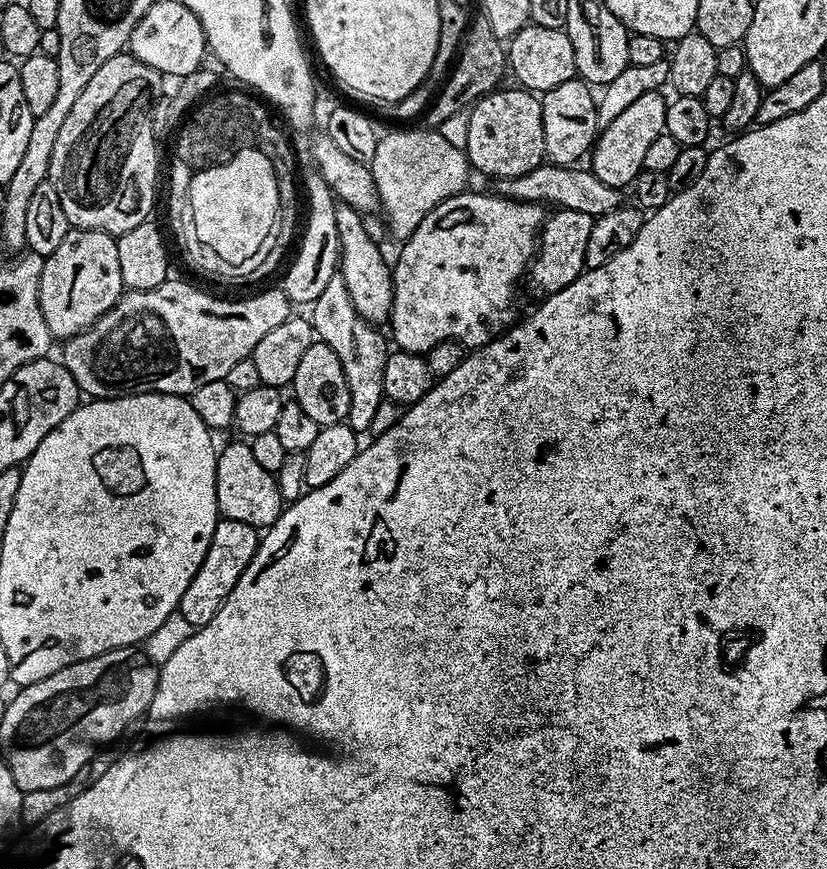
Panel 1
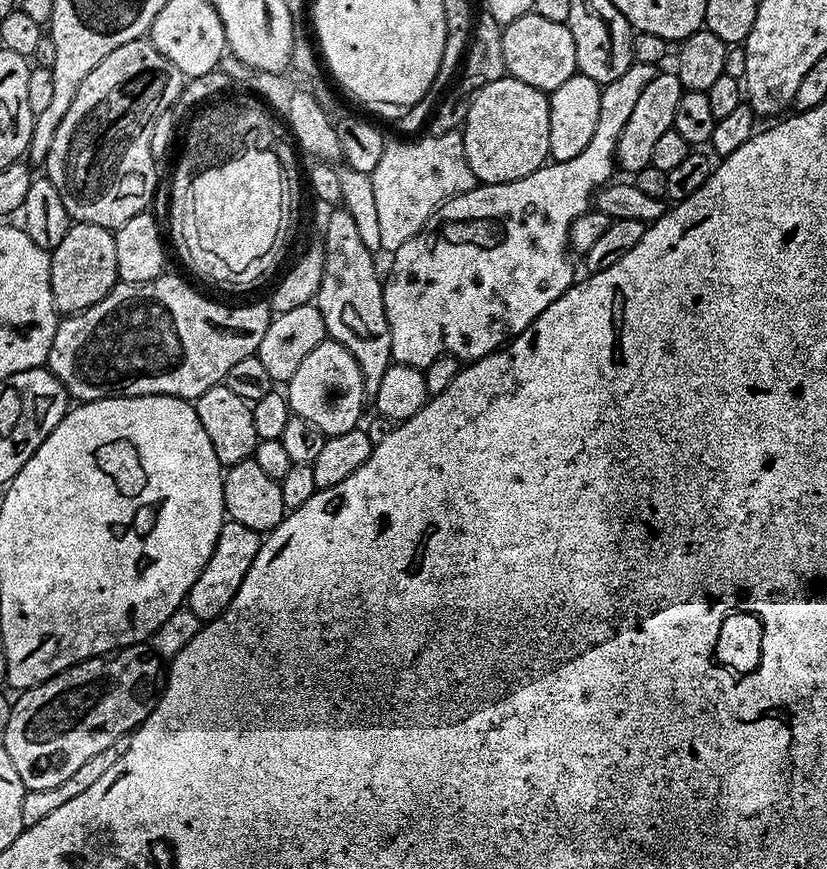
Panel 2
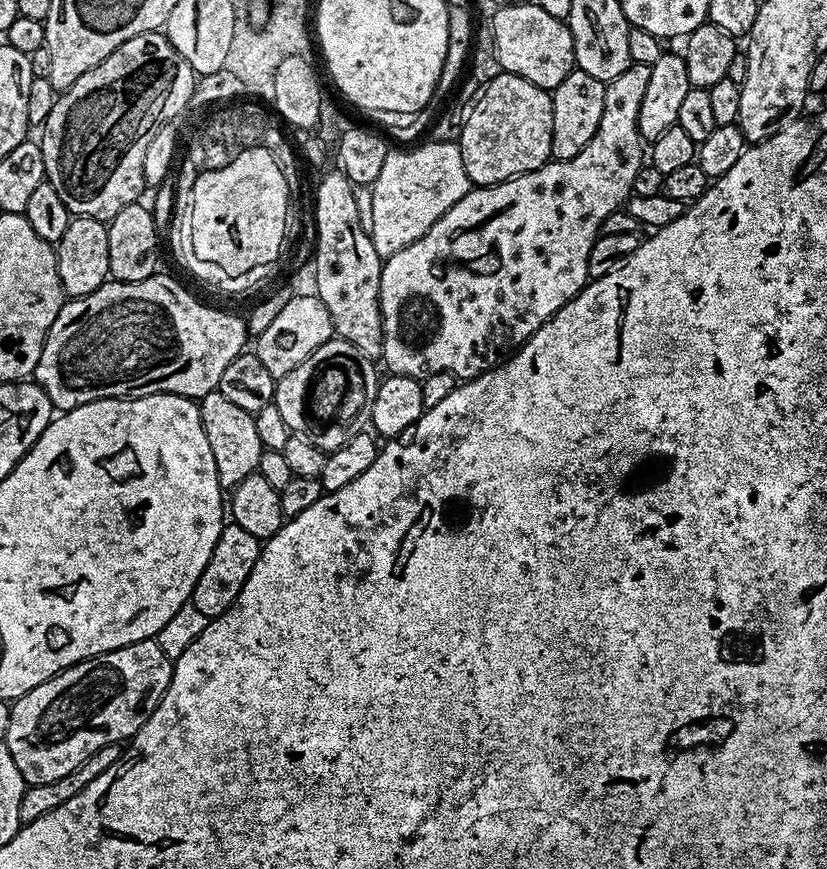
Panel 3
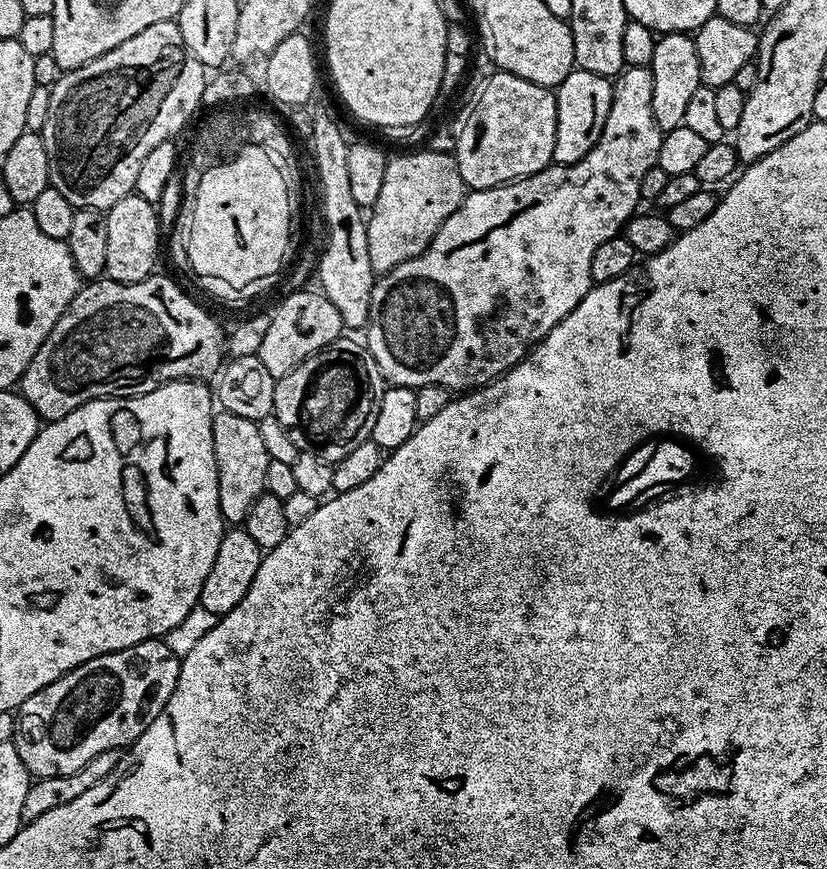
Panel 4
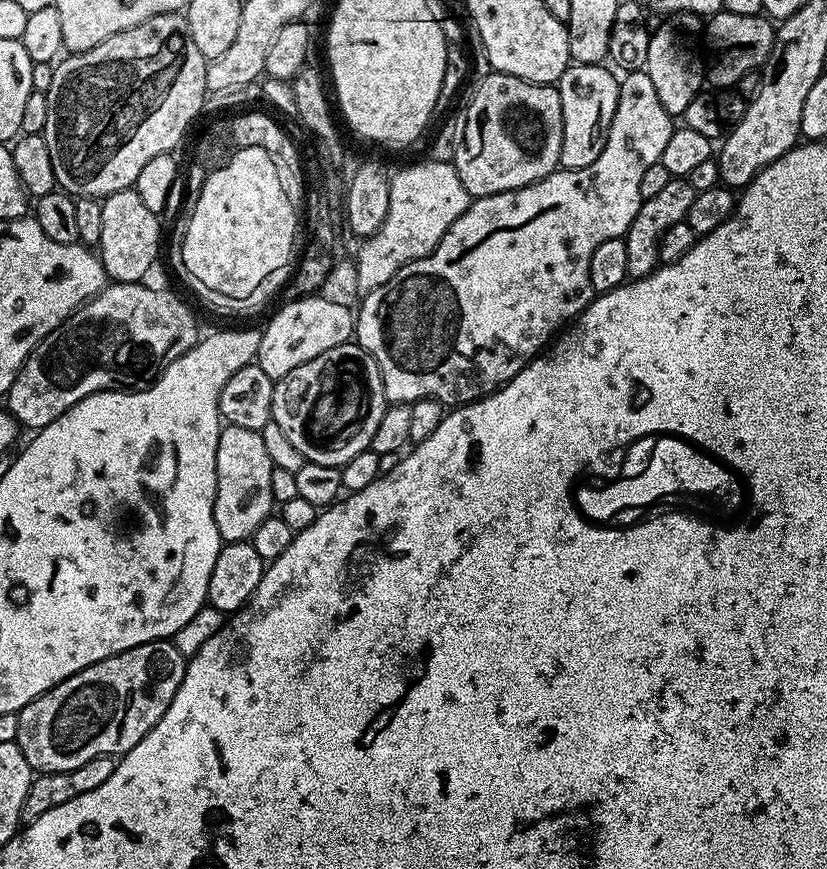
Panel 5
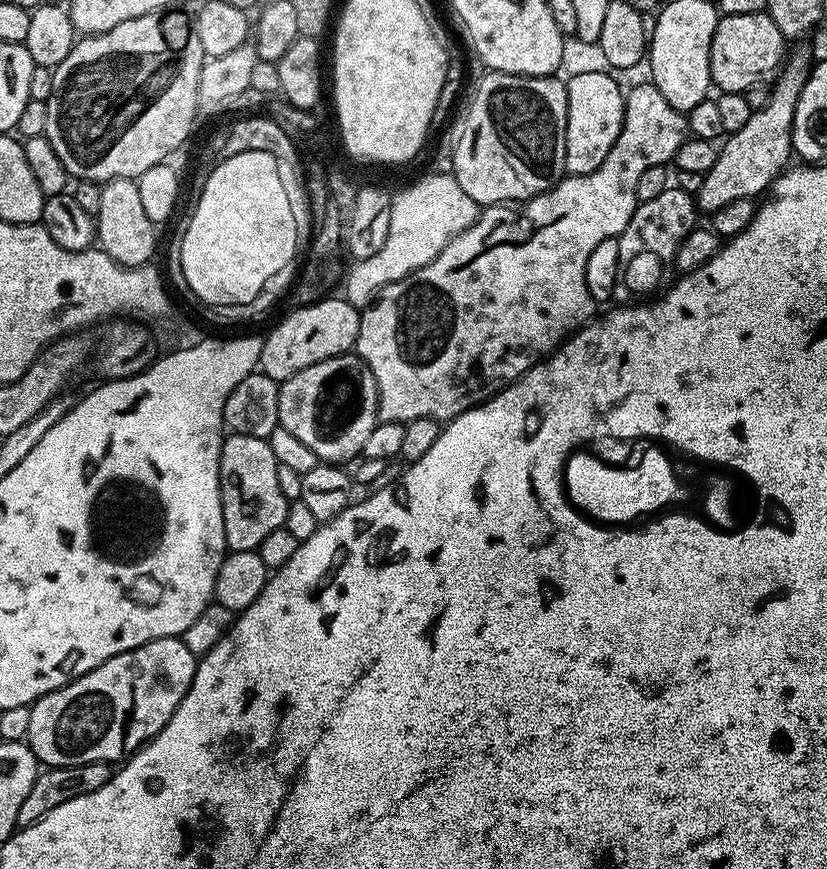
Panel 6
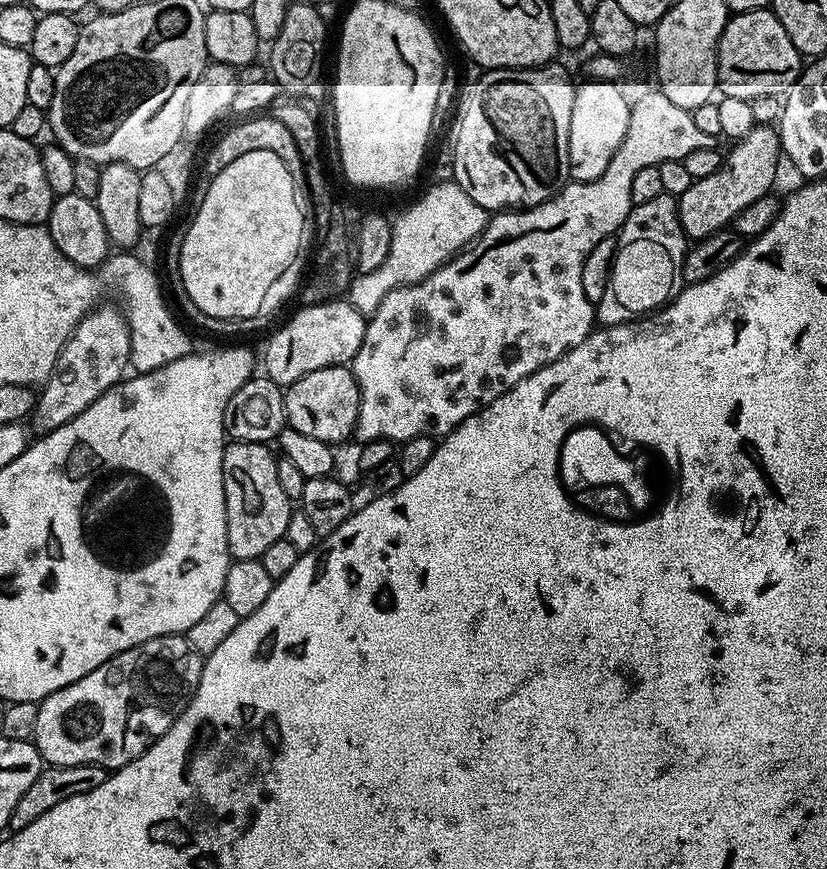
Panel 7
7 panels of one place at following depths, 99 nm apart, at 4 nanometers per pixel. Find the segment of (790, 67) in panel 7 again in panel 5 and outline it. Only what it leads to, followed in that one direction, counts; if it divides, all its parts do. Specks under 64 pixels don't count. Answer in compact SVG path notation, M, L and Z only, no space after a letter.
M723 10L712 13L706 20L706 32L708 28L708 52L706 48L706 80L709 85L717 84L717 89L731 89L739 79L748 71L754 71L768 63L768 55L772 52L772 44L776 40L776 28L773 21L761 14L730 14Z

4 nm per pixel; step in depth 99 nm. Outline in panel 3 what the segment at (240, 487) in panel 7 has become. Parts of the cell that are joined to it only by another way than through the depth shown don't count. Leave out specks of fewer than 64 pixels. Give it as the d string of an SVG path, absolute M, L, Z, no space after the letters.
M219 390L201 396L198 403L206 439L210 441L210 451L214 453L214 466L218 470L221 489L236 488L246 477L257 475L265 450L262 438L258 438L255 415L242 410L242 406L237 403L230 402L230 398L226 398L226 394Z

